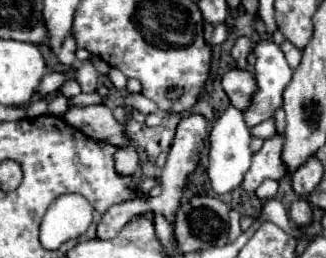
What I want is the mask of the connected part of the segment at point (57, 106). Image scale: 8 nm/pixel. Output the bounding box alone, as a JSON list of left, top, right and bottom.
[43,95,69,117]

